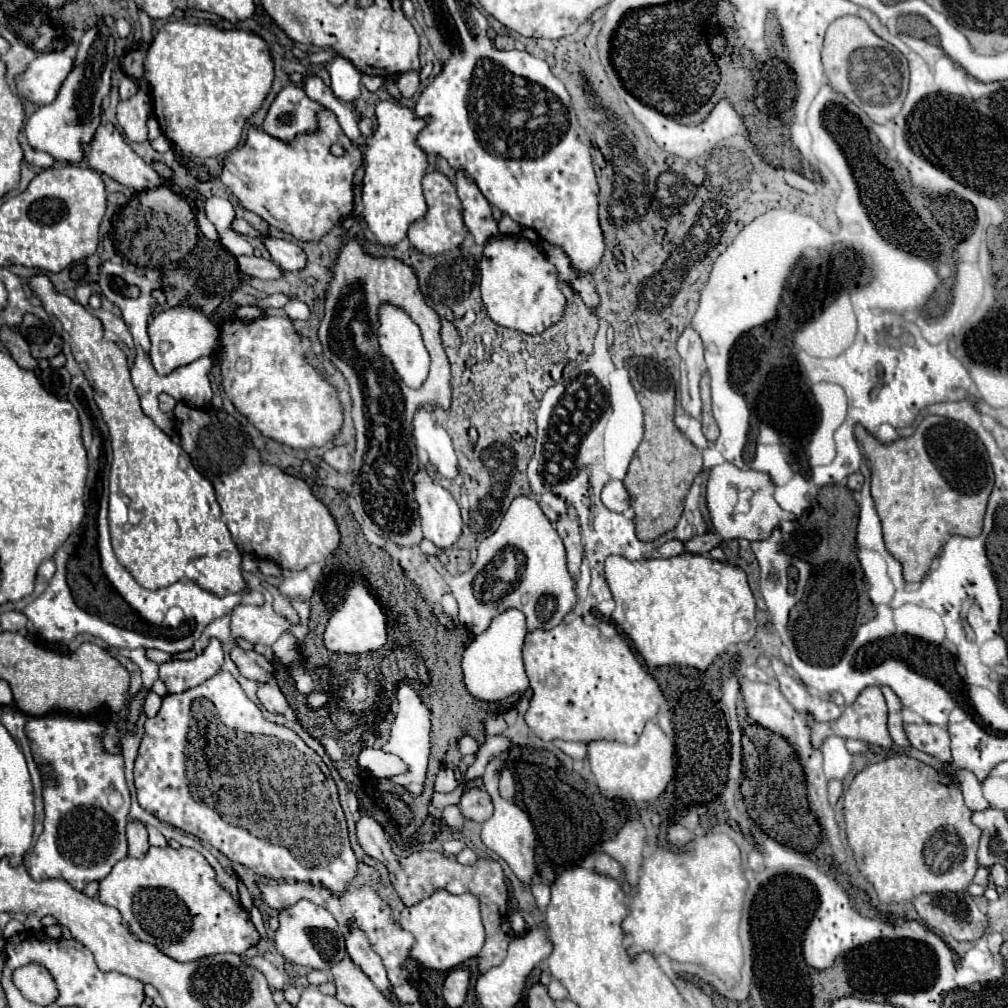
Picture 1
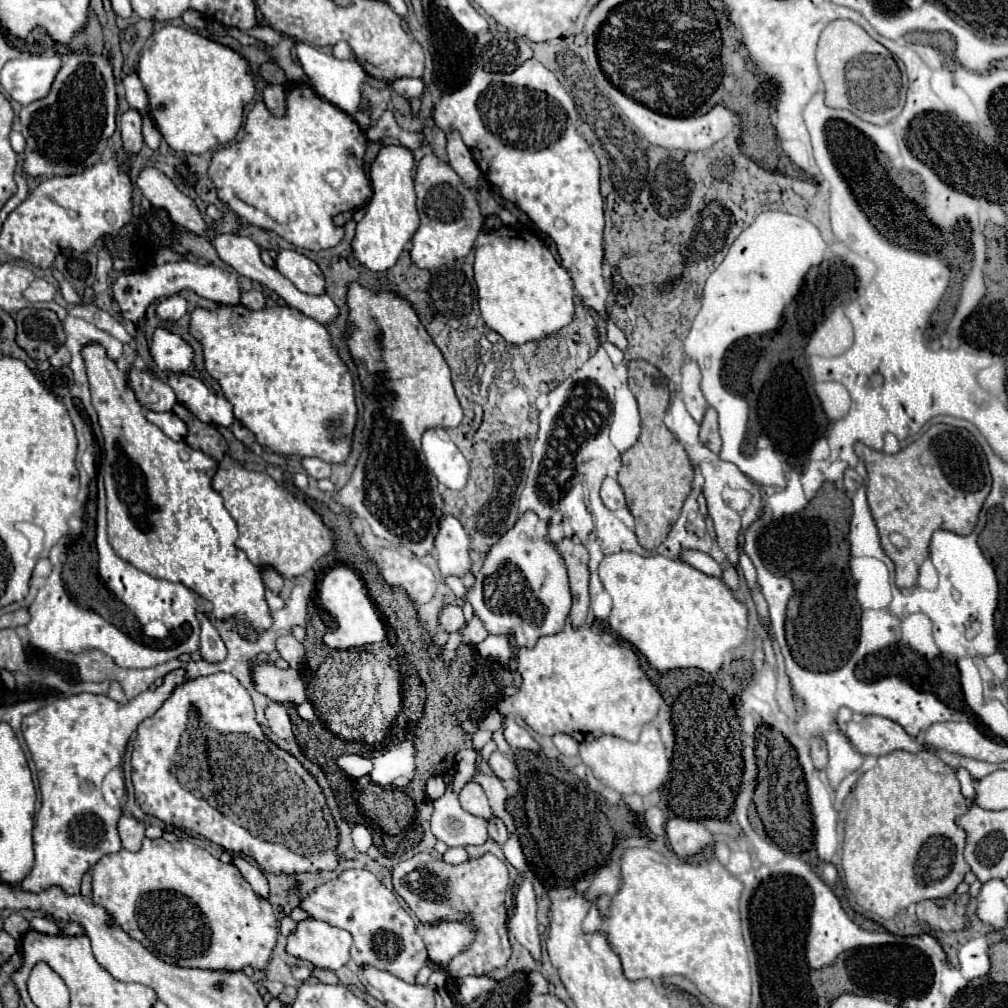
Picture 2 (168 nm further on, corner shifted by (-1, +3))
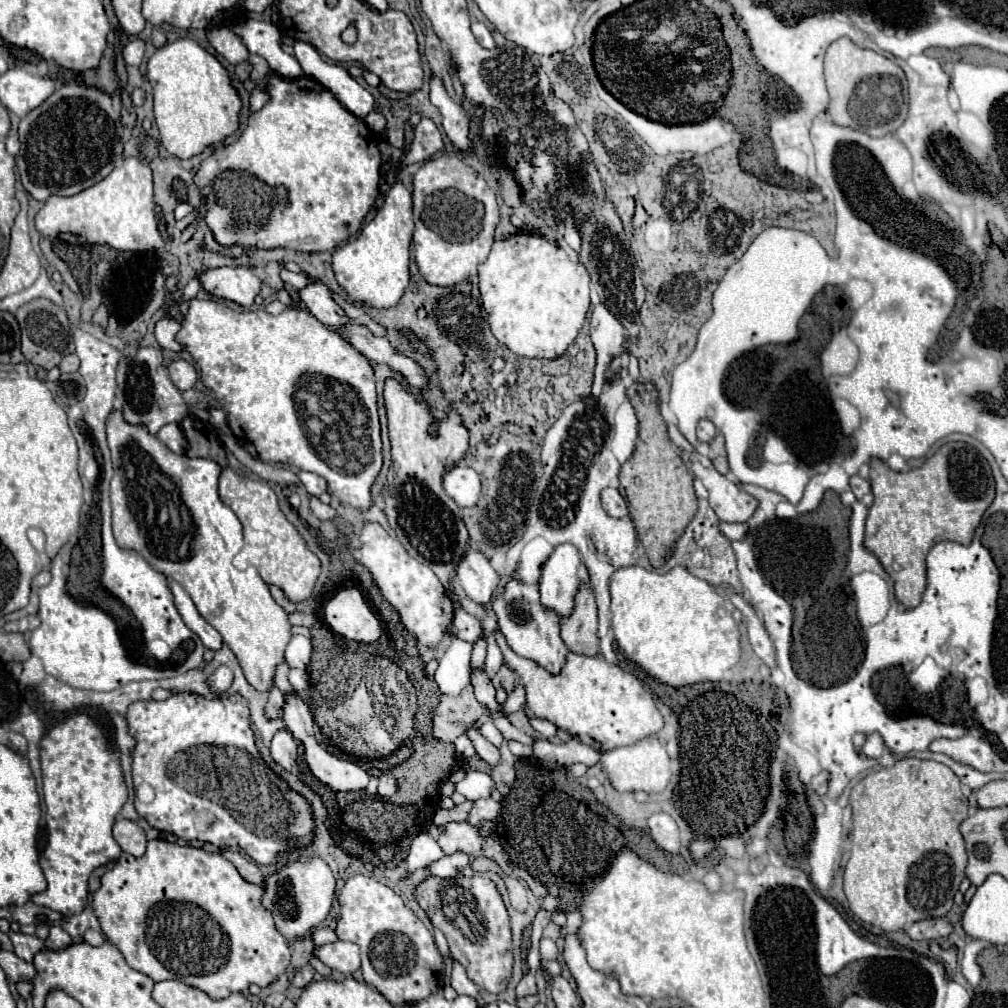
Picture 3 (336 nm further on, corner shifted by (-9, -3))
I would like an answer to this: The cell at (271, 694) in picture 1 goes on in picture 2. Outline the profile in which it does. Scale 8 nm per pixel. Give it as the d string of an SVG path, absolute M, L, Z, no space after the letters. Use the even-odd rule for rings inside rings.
M270 702L266 706L266 718L268 718L268 724L270 724L270 728L272 728L274 734L278 734L280 738L290 738L292 736L290 718L288 718L288 712L286 712L284 704Z

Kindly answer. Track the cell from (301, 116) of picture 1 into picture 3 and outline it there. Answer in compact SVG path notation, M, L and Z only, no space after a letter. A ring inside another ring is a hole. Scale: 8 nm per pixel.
M254 88L250 94L250 112L260 110L266 102L268 102L268 94L264 92L264 88Z

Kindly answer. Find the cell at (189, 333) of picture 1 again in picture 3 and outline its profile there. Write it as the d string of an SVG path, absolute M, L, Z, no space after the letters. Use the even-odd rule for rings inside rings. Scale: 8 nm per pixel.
M176 360L168 366L170 370L170 378L174 382L174 386L184 392L184 390L190 390L194 384L196 384L196 370L192 364L188 364L186 360Z

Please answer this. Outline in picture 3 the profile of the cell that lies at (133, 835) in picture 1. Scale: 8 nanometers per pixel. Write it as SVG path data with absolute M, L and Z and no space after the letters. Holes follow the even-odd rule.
M118 818L114 824L114 838L120 844L122 852L132 854L132 856L142 856L146 850L146 834L144 830L126 818Z

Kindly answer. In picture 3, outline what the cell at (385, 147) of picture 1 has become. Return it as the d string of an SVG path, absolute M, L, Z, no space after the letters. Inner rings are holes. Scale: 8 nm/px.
M392 184L384 206L378 210L376 218L368 222L356 242L342 244L332 254L332 270L342 286L342 290L354 302L364 302L372 308L394 308L398 306L406 286L408 286L408 258L412 240L412 194L402 184Z

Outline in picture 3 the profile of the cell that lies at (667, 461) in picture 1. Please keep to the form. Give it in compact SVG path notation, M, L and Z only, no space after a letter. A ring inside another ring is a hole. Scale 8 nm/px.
M632 384L628 388L628 398L630 398L630 404L634 406L636 410L636 418L640 422L638 426L638 442L636 442L636 450L632 454L630 460L626 460L620 468L620 492L624 494L626 502L628 502L628 512L630 512L630 518L634 522L634 528L636 528L636 534L646 550L646 556L650 560L650 564L654 568L660 568L672 554L676 542L680 540L680 536L684 534L686 526L692 522L696 510L698 510L698 504L696 504L696 494L694 494L694 488L692 488L692 474L688 472L688 466L682 462L682 458L670 450L670 442L668 442L668 432L666 432L666 422L664 418L660 416L658 412L658 394L652 386L648 384Z

